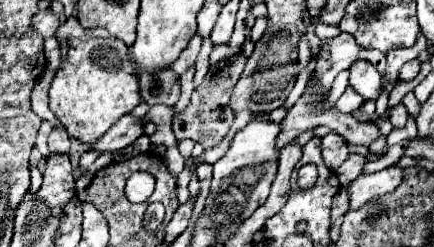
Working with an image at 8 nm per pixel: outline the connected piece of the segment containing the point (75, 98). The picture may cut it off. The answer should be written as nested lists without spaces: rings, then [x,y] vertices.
[[[68,17],[66,23],[58,27],[56,39],[68,43],[68,59],[50,85],[50,109],[70,137],[92,145],[112,123],[140,103],[138,73],[132,61],[128,61],[126,43],[112,37],[106,29],[84,29],[76,17]]]

